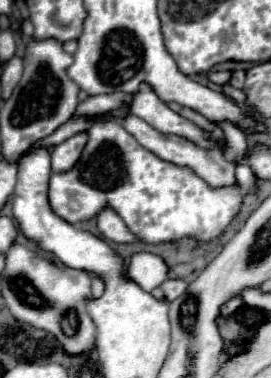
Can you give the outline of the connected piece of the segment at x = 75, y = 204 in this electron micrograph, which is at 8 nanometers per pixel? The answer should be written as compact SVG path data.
M98 122L88 130L88 144L78 164L62 174L50 176L50 206L70 224L94 218L104 206L112 206L126 226L148 244L176 242L186 236L212 240L224 232L240 212L244 198L252 192L254 172L240 164L236 168L238 188L212 190L190 168L160 160L136 142L120 122Z

